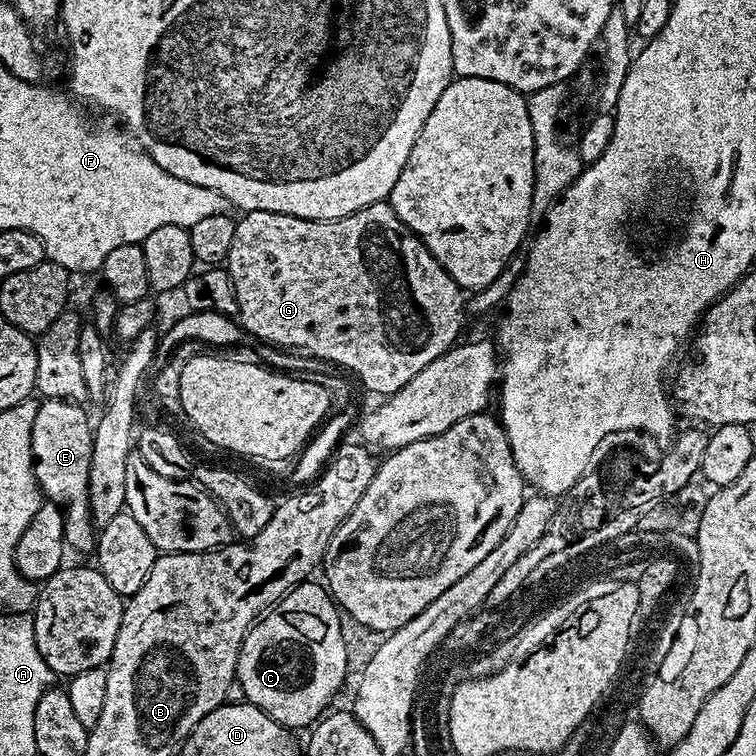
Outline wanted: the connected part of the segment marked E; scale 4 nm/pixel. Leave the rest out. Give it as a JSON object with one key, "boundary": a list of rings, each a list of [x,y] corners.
{"boundary":[[[43,399],[31,430],[31,452],[36,482],[41,493],[61,505],[64,514],[63,534],[69,549],[91,553],[95,549],[96,528],[88,508],[88,480],[92,424],[83,405],[75,401]]]}

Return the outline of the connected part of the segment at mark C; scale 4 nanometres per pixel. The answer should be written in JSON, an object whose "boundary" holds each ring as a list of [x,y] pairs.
{"boundary":[[[305,582],[291,588],[248,629],[236,663],[235,683],[242,686],[245,701],[261,708],[289,730],[315,725],[325,715],[327,704],[335,698],[336,691],[348,676],[348,648],[344,645],[338,605],[323,583],[312,583]]]}

